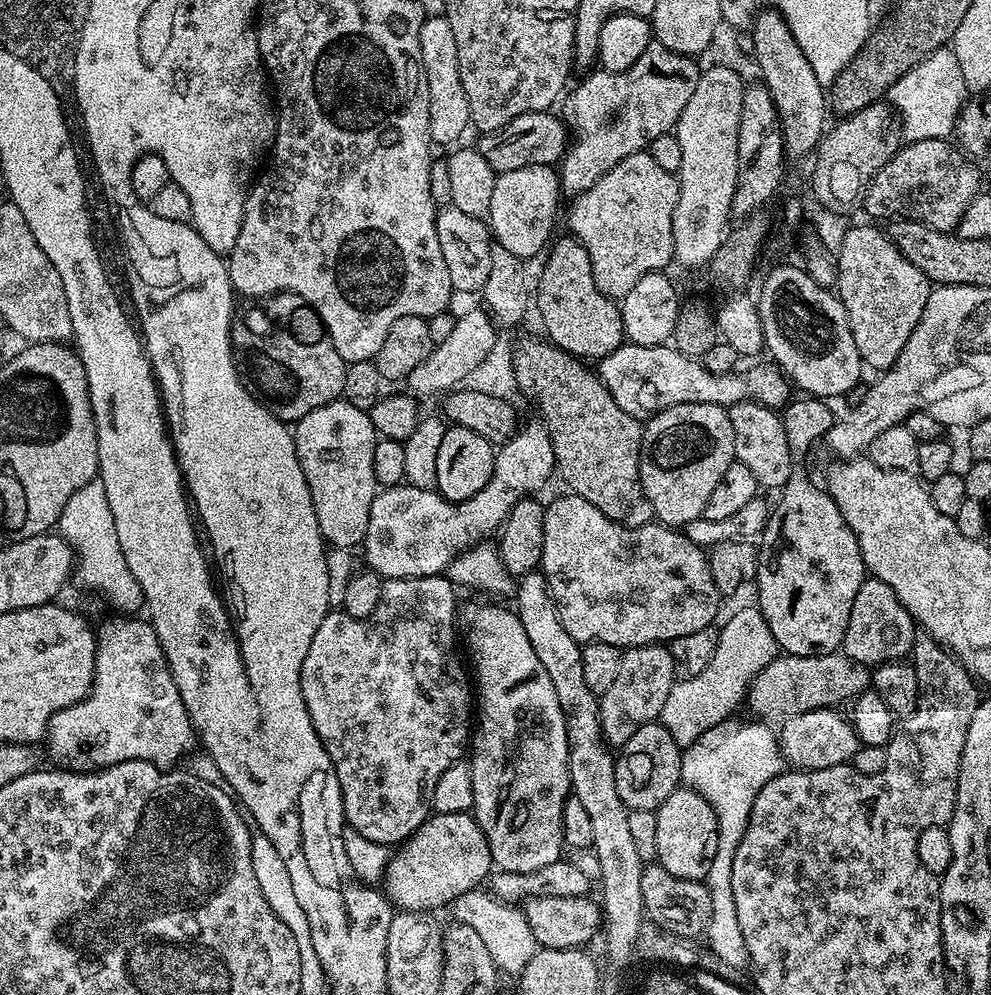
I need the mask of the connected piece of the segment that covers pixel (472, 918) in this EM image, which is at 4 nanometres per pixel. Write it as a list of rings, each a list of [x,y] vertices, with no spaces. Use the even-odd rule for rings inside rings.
[[[488,890],[467,892],[458,897],[451,905],[455,919],[466,926],[474,926],[474,931],[486,942],[490,950],[490,958],[494,958],[497,969],[501,973],[519,974],[530,962],[530,958],[538,950],[534,930],[530,930],[530,922],[526,922],[524,912],[516,906],[505,904]]]

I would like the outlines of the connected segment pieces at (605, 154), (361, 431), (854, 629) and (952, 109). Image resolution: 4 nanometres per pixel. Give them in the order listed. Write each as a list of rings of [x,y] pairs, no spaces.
[[[653,42],[650,46],[646,46],[642,58],[638,58],[638,62],[630,66],[630,70],[625,72],[589,71],[588,81],[578,85],[572,93],[569,91],[562,100],[562,105],[564,104],[562,119],[571,132],[570,143],[565,148],[564,155],[558,164],[561,189],[567,195],[569,192],[569,197],[579,196],[622,158],[635,152],[645,151],[648,145],[654,142],[654,138],[672,132],[686,102],[690,102],[690,94],[694,94],[694,86],[698,86],[702,68],[696,63],[697,61],[691,56],[672,52],[666,46]]]
[[[341,398],[326,406],[318,406],[318,410],[310,410],[310,414],[295,421],[292,437],[302,474],[306,474],[306,482],[310,486],[314,514],[318,514],[318,526],[325,541],[332,548],[349,550],[355,549],[355,544],[356,547],[363,545],[366,526],[370,522],[370,506],[378,491],[374,478],[374,446],[378,435],[369,413]]]
[[[865,578],[854,594],[854,606],[850,606],[850,622],[846,622],[846,634],[842,645],[843,655],[854,662],[875,666],[891,660],[905,659],[912,651],[912,643],[918,635],[912,615],[898,602],[894,590],[886,582]]]
[[[951,47],[934,50],[912,67],[888,88],[886,98],[900,118],[901,135],[907,143],[951,137],[956,120],[968,98],[961,67]]]

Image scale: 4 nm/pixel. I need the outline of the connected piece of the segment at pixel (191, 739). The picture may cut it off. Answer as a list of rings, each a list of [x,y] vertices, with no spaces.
[[[128,614],[113,617],[113,620],[95,629],[96,669],[92,675],[92,689],[74,706],[58,710],[58,714],[48,720],[48,752],[60,763],[57,765],[82,772],[109,768],[111,764],[127,760],[145,760],[161,766],[175,765],[172,764],[175,760],[182,759],[184,755],[187,757],[193,751],[191,748],[197,747],[198,737],[182,702],[182,694],[178,694],[178,686],[174,686],[158,634],[147,619],[136,620],[140,618]]]

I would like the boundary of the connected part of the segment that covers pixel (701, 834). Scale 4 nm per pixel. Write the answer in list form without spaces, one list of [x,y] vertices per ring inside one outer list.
[[[681,786],[665,798],[655,814],[658,822],[658,863],[674,878],[703,881],[718,850],[718,826],[711,806],[694,789]]]

